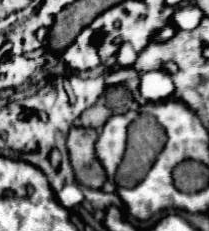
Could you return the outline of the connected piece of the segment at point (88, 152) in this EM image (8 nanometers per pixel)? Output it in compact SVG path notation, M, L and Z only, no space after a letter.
M71 127L67 137L67 149L75 177L81 185L87 185L89 189L101 189L101 185L105 183L103 167L95 157L97 137L99 135L95 129L85 127Z

